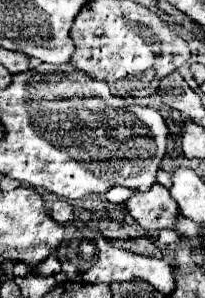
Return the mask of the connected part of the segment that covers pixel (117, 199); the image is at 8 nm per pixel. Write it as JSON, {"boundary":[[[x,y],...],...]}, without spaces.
{"boundary":[[[122,186],[112,187],[105,193],[109,202],[115,205],[124,204],[132,195],[132,190]]]}

